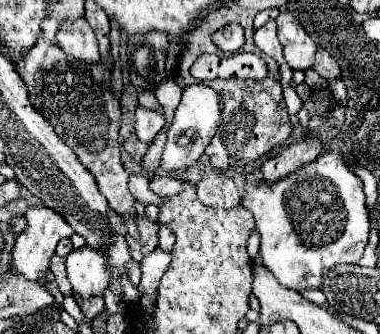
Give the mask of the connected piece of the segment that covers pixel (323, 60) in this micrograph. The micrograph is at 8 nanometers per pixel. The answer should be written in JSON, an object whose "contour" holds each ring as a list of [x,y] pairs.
{"contour":[[[323,47],[317,49],[317,57],[315,57],[313,69],[315,69],[321,77],[325,77],[327,81],[333,81],[333,79],[339,79],[339,77],[341,77],[341,69],[339,69],[337,61],[335,61]]]}

